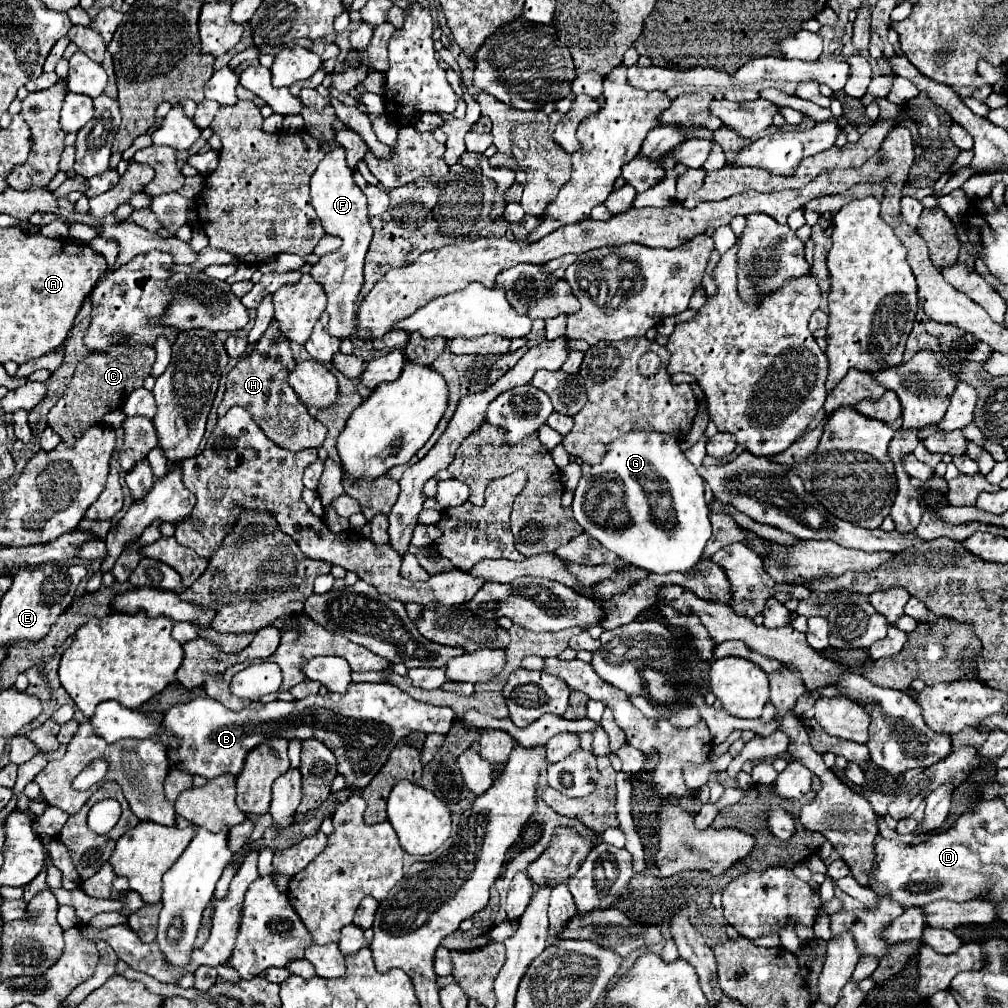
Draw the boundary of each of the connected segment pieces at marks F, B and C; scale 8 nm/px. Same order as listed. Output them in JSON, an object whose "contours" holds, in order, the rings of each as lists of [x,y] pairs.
{"contours":[[[[337,148],[333,152],[329,152],[317,166],[313,178],[311,178],[311,206],[315,208],[321,224],[323,224],[323,230],[327,234],[333,234],[333,236],[339,236],[343,238],[343,246],[331,254],[325,254],[319,258],[317,264],[313,264],[311,268],[311,276],[313,280],[317,280],[325,294],[327,294],[327,312],[331,316],[329,320],[329,334],[335,336],[335,338],[349,338],[355,330],[357,330],[357,298],[359,298],[359,292],[363,288],[363,260],[365,260],[365,254],[369,250],[369,244],[371,244],[371,234],[373,234],[373,228],[369,224],[369,218],[367,218],[367,198],[365,194],[361,192],[361,188],[355,184],[353,180],[353,172],[349,170],[349,166],[345,164],[345,150],[343,148]]],[[[351,682],[345,694],[313,694],[293,702],[251,702],[241,712],[227,710],[213,698],[195,698],[187,704],[173,706],[165,712],[163,720],[163,724],[181,740],[181,748],[167,754],[169,768],[181,768],[203,778],[217,778],[221,774],[239,776],[245,756],[267,738],[317,738],[337,756],[337,772],[345,778],[347,788],[363,790],[387,762],[391,750],[401,738],[413,730],[423,730],[425,734],[447,734],[455,720],[455,712],[445,706],[417,702],[387,682]]],[[[111,346],[109,354],[89,354],[83,362],[77,364],[69,388],[47,414],[47,424],[61,436],[63,442],[75,444],[77,436],[81,436],[85,428],[101,424],[107,412],[123,408],[127,396],[131,396],[133,390],[143,386],[145,378],[151,372],[153,362],[155,362],[155,350],[147,346],[137,346],[137,348]]]]}

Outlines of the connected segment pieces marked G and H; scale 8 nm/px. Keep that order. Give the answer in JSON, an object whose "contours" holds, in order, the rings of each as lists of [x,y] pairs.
{"contours":[[[[631,430],[613,440],[605,450],[603,460],[579,480],[571,508],[575,520],[585,528],[589,536],[599,540],[605,548],[609,548],[635,568],[653,574],[693,574],[693,566],[701,560],[703,548],[711,538],[709,508],[703,498],[703,478],[681,452],[677,438],[657,432]]],[[[273,320],[267,332],[261,336],[261,340],[255,344],[253,354],[239,360],[235,368],[227,374],[227,390],[219,404],[217,414],[223,416],[229,408],[241,406],[249,410],[249,414],[253,416],[257,426],[265,432],[265,436],[275,440],[281,448],[293,450],[293,452],[299,452],[305,448],[319,448],[321,442],[325,440],[327,428],[309,414],[305,404],[297,398],[297,394],[289,386],[287,378],[293,366],[295,366],[295,360],[289,348],[289,340],[281,336],[281,330]]]]}

